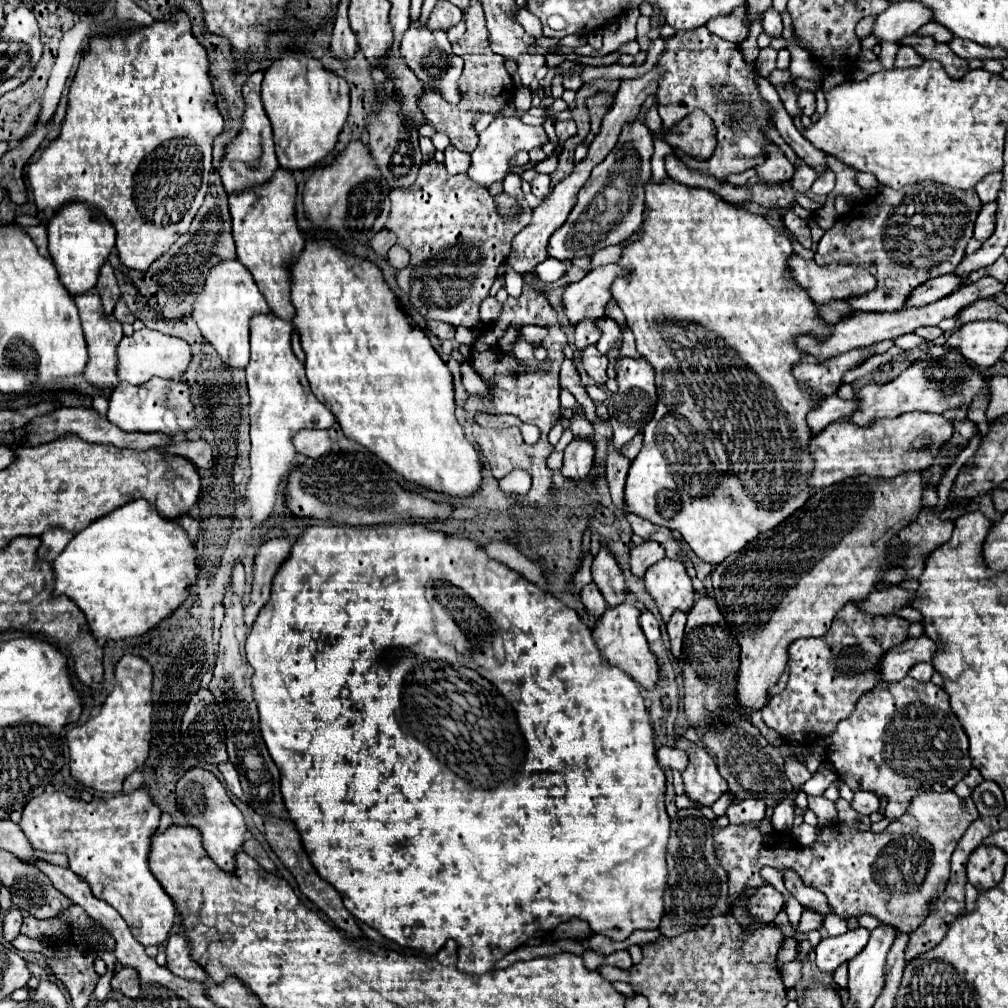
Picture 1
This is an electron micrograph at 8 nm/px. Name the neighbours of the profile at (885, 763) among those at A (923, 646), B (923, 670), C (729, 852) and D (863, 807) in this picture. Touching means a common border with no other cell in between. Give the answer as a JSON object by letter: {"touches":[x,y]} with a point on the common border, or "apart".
{"A":{"touches":[894,681]},"B":{"touches":[917,680]},"C":{"touches":[918,795]},"D":{"touches":[868,791]}}

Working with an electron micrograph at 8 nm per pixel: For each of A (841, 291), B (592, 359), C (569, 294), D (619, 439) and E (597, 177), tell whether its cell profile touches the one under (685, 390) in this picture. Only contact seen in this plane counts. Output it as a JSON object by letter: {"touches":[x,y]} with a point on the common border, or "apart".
{"A":{"touches":[796,283]},"B":"apart","C":{"touches":[617,277]},"D":{"touches":[655,387]},"E":{"touches":[644,204]}}

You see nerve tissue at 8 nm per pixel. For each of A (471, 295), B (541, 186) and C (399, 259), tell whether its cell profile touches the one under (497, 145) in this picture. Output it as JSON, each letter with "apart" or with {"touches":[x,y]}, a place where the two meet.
{"A":{"touches":[475,180]},"B":"apart","C":"apart"}

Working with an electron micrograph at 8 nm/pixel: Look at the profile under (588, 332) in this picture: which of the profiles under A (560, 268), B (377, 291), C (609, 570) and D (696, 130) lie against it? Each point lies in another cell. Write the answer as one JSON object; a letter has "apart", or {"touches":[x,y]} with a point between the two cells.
{"A":"apart","B":"apart","C":"apart","D":"apart"}

